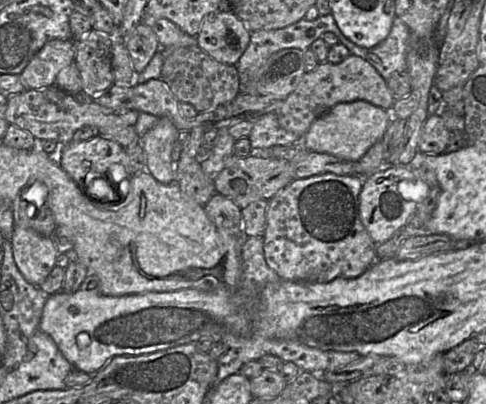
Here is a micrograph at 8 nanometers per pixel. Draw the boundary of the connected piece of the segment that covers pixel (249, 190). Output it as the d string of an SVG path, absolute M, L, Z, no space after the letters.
M269 148L252 150L245 158L231 156L224 169L214 179L215 192L231 199L240 209L253 201L270 200L278 191L287 186L293 178L291 162L271 157Z

